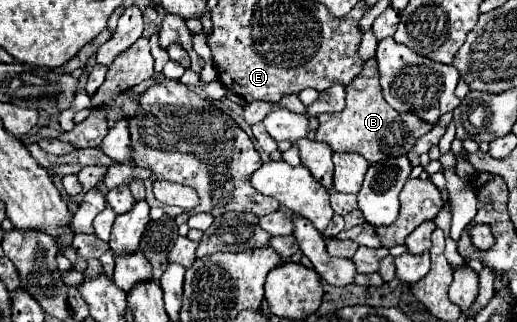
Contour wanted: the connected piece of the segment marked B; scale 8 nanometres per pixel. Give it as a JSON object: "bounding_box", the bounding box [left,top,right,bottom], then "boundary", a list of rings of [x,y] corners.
{"bounding_box":[316,57,434,165],"boundary":[[[370,57],[364,63],[360,77],[346,87],[346,109],[342,113],[322,113],[318,115],[318,131],[316,141],[328,143],[338,153],[358,153],[366,157],[370,165],[384,161],[388,157],[408,155],[414,143],[426,135],[434,125],[428,125],[424,119],[414,113],[398,113],[394,111],[382,97],[382,89],[378,83],[376,59]]]}

